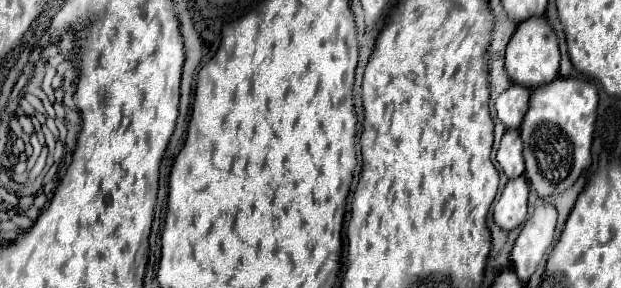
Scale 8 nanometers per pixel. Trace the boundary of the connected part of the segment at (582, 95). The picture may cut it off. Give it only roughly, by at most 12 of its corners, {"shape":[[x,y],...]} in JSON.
{"shape":[[557,77],[533,89],[521,125],[539,197],[593,163],[597,87]]}

